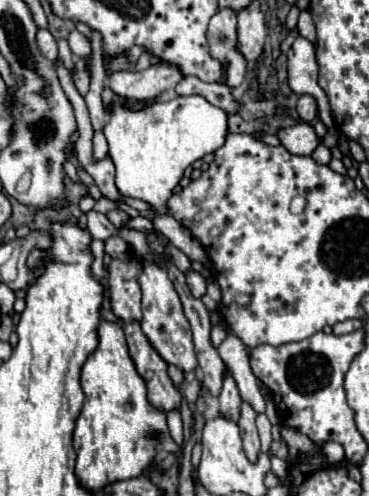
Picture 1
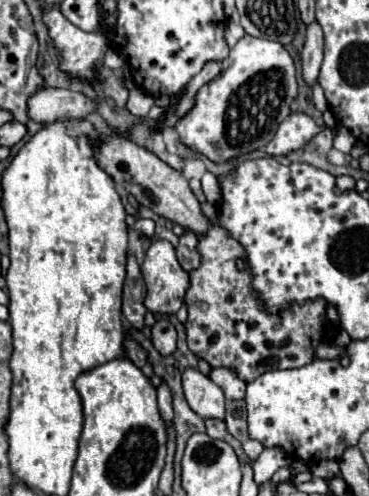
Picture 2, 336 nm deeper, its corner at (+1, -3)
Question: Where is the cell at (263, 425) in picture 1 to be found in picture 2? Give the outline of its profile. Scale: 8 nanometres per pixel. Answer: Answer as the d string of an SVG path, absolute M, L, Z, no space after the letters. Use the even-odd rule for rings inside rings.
M213 368L211 380L225 392L229 400L241 400L245 396L245 382L229 368Z

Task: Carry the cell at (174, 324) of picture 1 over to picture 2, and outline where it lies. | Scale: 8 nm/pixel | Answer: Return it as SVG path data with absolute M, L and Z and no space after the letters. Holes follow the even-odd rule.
M185 370L183 372L183 392L189 406L201 418L217 418L225 420L225 396L219 386L215 386L207 376L199 370Z

